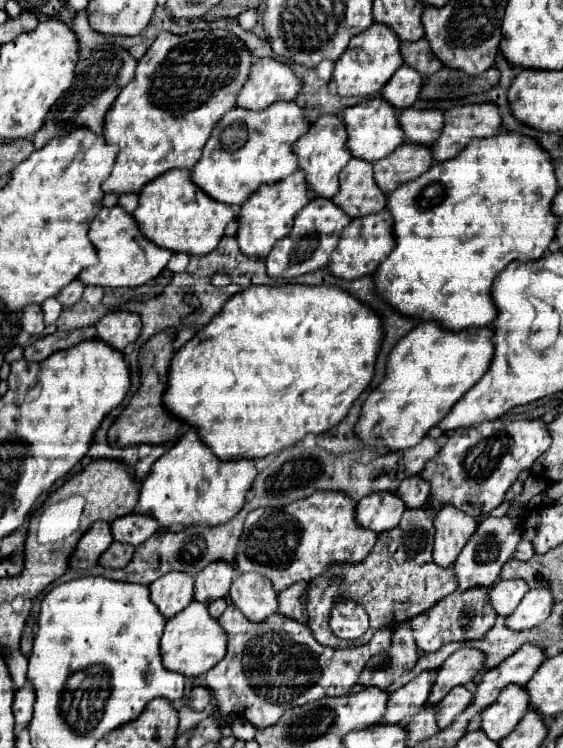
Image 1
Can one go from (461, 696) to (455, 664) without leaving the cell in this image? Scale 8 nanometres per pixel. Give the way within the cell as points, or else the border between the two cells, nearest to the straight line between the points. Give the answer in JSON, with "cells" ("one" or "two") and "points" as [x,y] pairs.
{"cells":"two","points":[[436,706],[441,700],[443,700],[443,698],[447,695],[447,692],[449,692],[449,690],[452,690],[457,686],[469,685]]}

